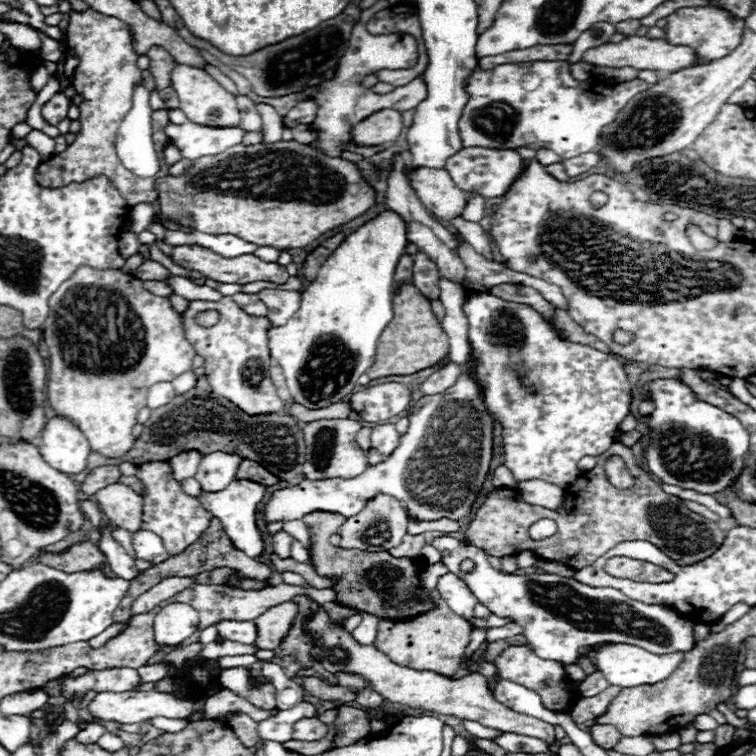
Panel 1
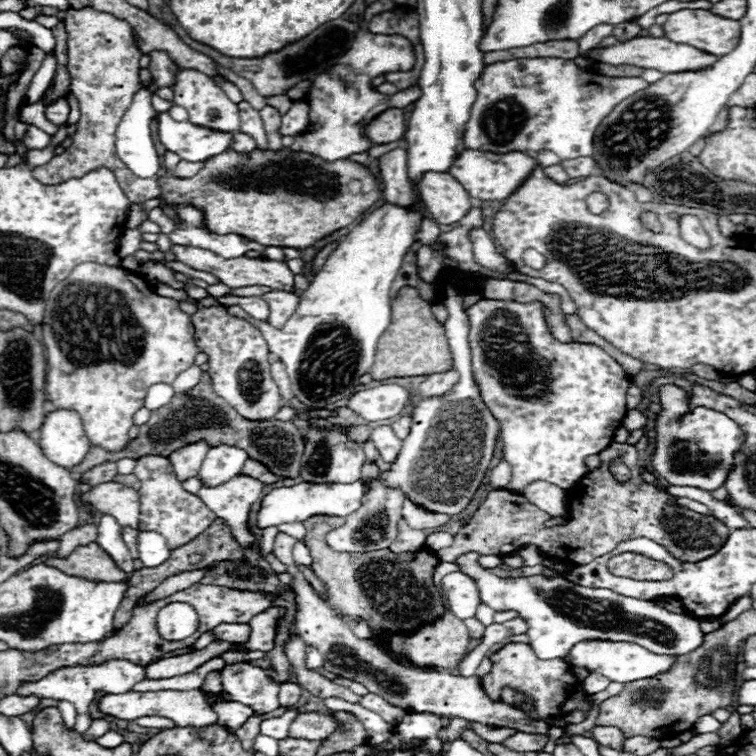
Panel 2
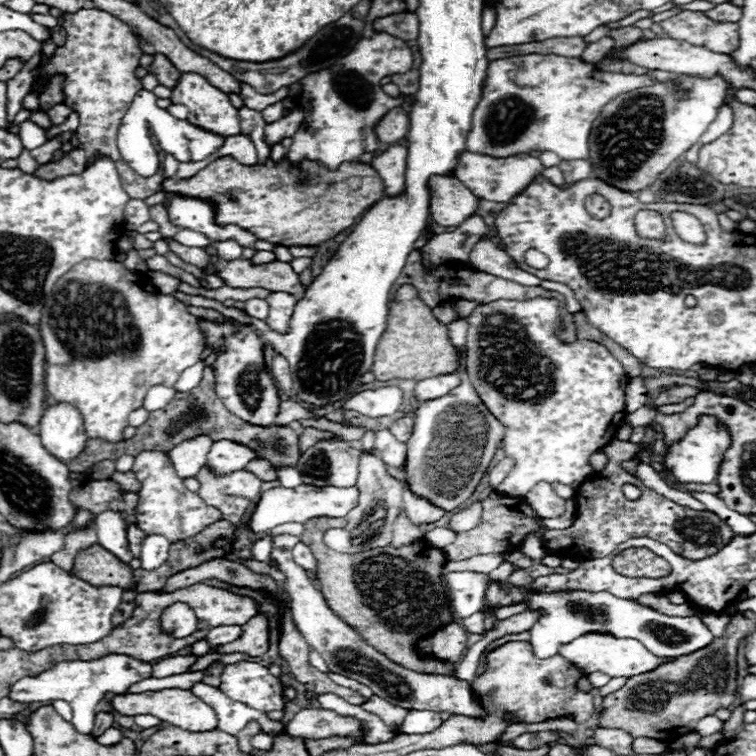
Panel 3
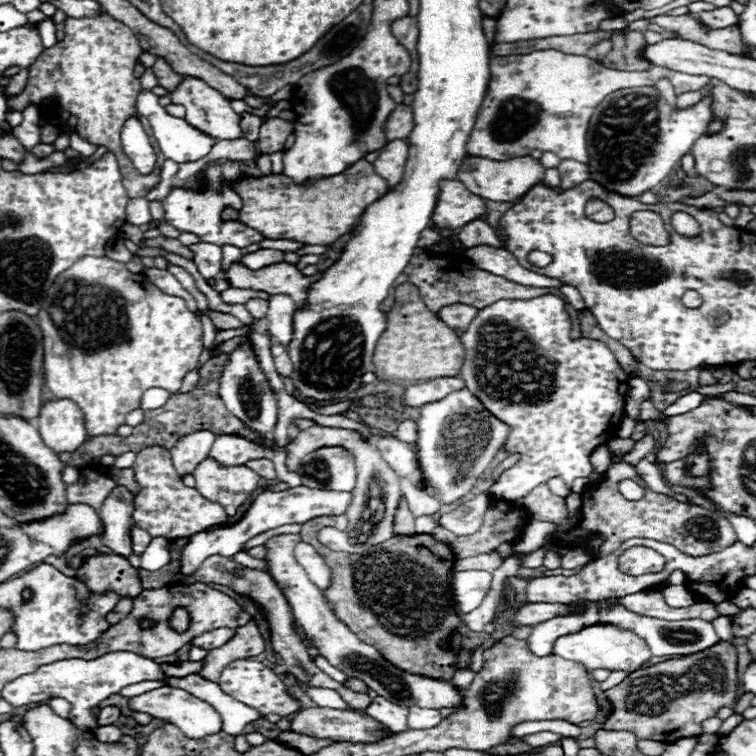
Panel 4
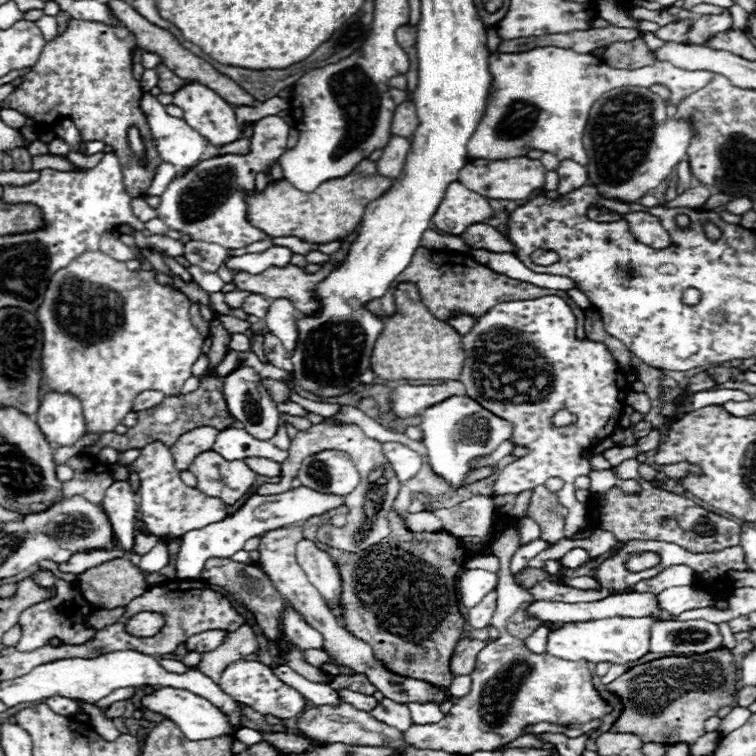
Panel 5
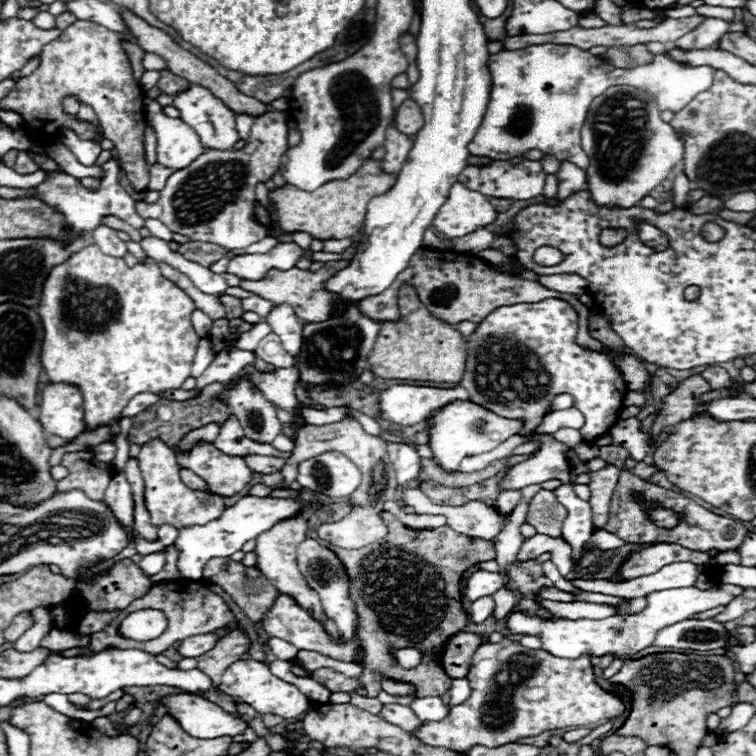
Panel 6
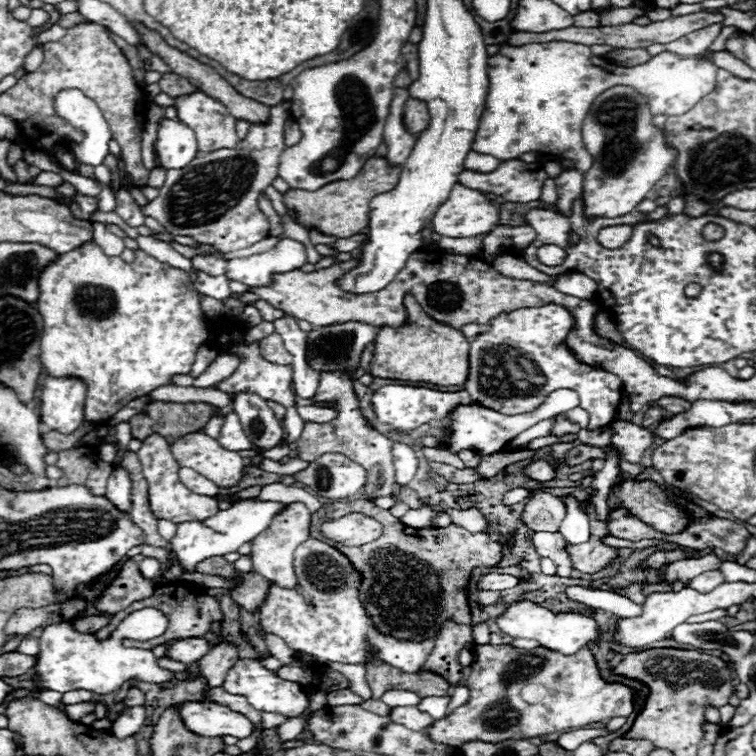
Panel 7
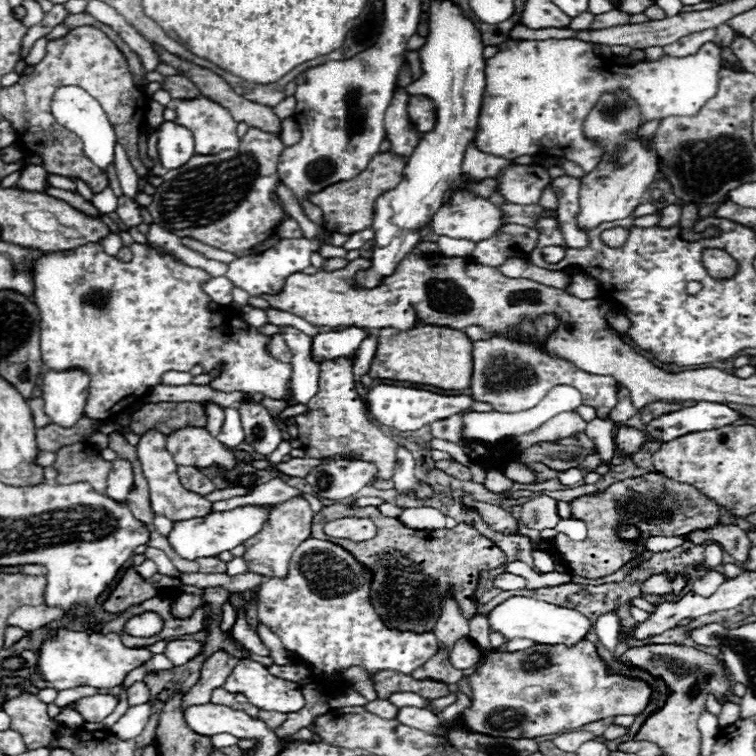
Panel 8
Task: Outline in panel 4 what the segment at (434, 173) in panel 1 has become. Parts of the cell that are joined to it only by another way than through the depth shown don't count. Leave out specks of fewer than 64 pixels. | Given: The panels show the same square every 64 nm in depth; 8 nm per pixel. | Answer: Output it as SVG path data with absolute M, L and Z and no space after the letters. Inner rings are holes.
M458 180L440 182L440 202L434 210L434 224L438 228L462 228L472 220L480 220L486 214L486 204L476 194L468 192Z

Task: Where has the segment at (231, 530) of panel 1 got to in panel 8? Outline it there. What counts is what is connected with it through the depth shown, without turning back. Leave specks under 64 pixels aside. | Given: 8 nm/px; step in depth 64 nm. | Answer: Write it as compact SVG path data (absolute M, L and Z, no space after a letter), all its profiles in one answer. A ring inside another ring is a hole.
M186 426L170 432L166 436L166 450L172 454L178 466L218 466L222 470L230 470L236 464L232 452L228 452L222 442L210 436L206 428Z

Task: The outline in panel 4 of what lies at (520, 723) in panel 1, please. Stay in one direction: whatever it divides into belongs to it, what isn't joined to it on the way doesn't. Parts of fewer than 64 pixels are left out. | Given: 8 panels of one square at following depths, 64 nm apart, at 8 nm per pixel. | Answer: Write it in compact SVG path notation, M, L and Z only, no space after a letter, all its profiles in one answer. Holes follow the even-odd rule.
M300 534L272 536L270 540L264 542L264 546L266 546L264 560L268 564L268 574L272 574L274 582L280 586L282 594L286 596L286 600L292 608L294 620L300 622L300 626L304 626L304 630L308 630L308 636L316 642L316 648L320 650L320 654L332 666L342 670L346 676L362 678L374 692L378 692L378 696L384 696L390 702L396 702L400 706L408 706L408 708L410 706L458 708L462 704L462 696L450 682L432 680L432 678L424 678L424 676L416 676L416 674L408 674L404 670L398 670L396 666L386 662L374 646L362 642L354 632L348 630L348 626L344 622L340 622L336 618L326 596L318 590L318 586L314 586L308 580L308 574L302 570L302 566L294 558L294 546L298 542L300 542Z

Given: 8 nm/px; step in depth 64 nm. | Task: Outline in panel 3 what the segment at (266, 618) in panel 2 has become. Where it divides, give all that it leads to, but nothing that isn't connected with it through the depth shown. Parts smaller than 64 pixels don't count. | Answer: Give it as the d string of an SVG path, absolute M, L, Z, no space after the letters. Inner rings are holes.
M254 616L248 624L242 626L242 634L236 642L228 646L218 646L216 652L220 654L248 654L248 656L262 656L268 650L268 626L264 616Z

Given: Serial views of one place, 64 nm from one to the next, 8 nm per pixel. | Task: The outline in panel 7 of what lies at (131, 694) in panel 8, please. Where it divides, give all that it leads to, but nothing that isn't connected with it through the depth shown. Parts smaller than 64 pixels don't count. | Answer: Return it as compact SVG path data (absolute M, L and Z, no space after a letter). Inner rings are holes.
M130 688L122 704L130 708L130 706L140 706L140 704L144 704L144 700L146 700L146 696L144 696L144 692L142 692L140 688Z

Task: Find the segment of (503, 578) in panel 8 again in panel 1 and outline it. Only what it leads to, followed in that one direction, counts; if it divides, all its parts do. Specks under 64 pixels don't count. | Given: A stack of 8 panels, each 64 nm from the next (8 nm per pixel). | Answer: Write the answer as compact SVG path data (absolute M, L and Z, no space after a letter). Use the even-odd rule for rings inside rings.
M448 572L438 580L436 590L440 592L440 596L446 600L446 604L462 618L470 620L474 616L474 606L478 604L476 596L472 594L472 590L468 588L468 584L458 578L456 574Z

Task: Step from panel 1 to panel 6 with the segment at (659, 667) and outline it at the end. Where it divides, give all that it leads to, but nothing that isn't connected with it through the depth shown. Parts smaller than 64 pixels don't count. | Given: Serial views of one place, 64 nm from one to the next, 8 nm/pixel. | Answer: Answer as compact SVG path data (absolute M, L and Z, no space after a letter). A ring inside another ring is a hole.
M720 584L710 590L698 590L694 586L672 588L672 590L660 590L660 592L648 594L646 608L640 614L632 614L632 616L610 616L604 620L588 620L588 618L554 620L554 618L530 616L526 612L514 610L508 614L504 624L510 630L510 634L538 636L542 642L542 648L560 658L580 658L584 654L588 654L588 656L612 654L616 658L632 658L636 652L652 646L656 634L662 628L672 626L682 620L688 620L698 612L704 612L704 610L710 610L716 606L726 606L742 592L744 592L742 586L732 586L732 584Z

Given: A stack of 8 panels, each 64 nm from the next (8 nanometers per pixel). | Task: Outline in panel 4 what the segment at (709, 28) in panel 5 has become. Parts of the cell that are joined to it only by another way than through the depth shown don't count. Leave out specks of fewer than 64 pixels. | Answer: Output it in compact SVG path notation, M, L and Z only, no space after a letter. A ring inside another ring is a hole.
M724 6L724 8L718 8L718 10L712 10L712 12L700 12L698 14L698 20L708 26L708 28L726 28L726 26L732 26L738 22L738 16L732 12L730 6Z

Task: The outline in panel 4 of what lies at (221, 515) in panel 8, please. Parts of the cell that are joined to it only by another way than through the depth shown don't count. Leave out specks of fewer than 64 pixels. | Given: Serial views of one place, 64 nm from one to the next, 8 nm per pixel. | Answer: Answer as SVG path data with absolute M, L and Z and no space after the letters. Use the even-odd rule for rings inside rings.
M306 486L288 488L284 492L262 492L252 500L250 508L236 522L232 522L232 524L226 522L226 524L220 524L212 530L208 528L208 530L202 530L202 532L190 536L188 544L182 548L180 574L182 576L194 574L200 568L200 564L208 556L214 556L214 554L232 558L236 552L240 552L244 548L246 540L250 540L250 538L254 538L266 530L272 530L272 528L278 528L284 524L304 524L304 522L318 518L318 516L344 514L348 504L350 504L350 492L348 494L336 494L334 490L308 490Z

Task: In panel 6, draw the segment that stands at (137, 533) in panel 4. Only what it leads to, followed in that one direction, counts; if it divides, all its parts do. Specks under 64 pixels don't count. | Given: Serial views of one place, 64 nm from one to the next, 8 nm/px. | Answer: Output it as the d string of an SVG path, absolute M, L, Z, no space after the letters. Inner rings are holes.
M142 538L136 542L136 548L138 548L138 554L146 556L146 554L154 554L154 552L164 552L166 546L160 546L160 540L158 542L144 542Z

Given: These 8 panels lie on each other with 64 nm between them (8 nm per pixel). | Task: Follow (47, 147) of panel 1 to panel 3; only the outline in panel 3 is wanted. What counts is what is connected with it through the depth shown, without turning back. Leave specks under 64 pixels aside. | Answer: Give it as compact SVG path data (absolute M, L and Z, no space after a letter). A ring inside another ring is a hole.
M30 120L18 124L18 138L20 138L20 142L26 150L34 150L34 148L38 148L46 142L44 130L40 126L36 126L34 122L30 122Z

